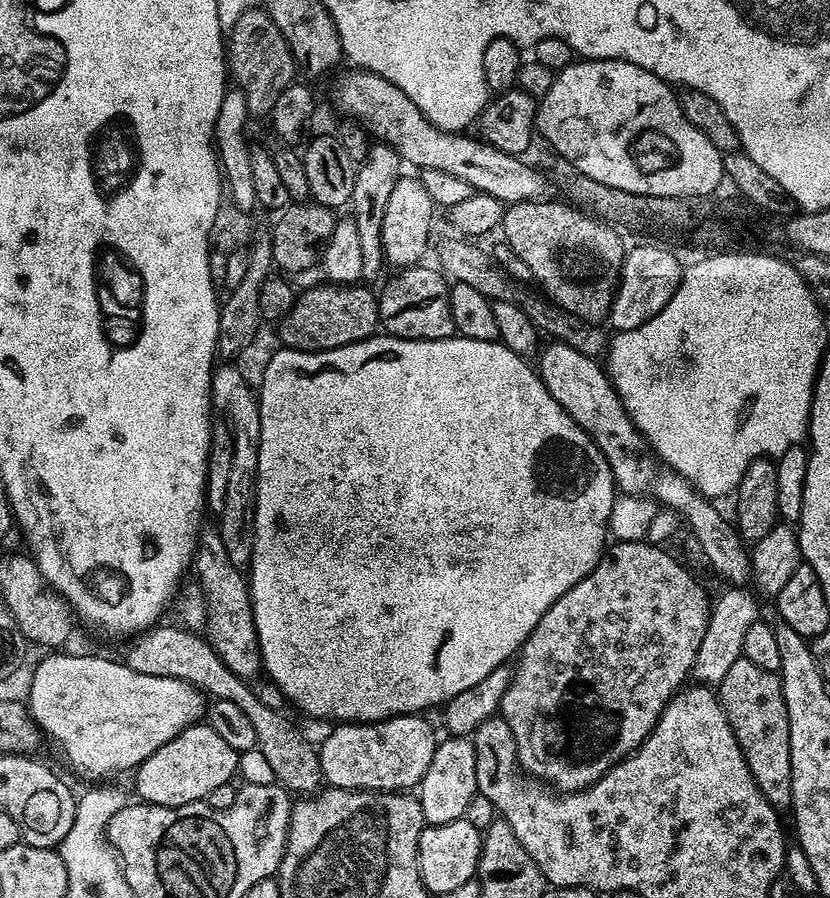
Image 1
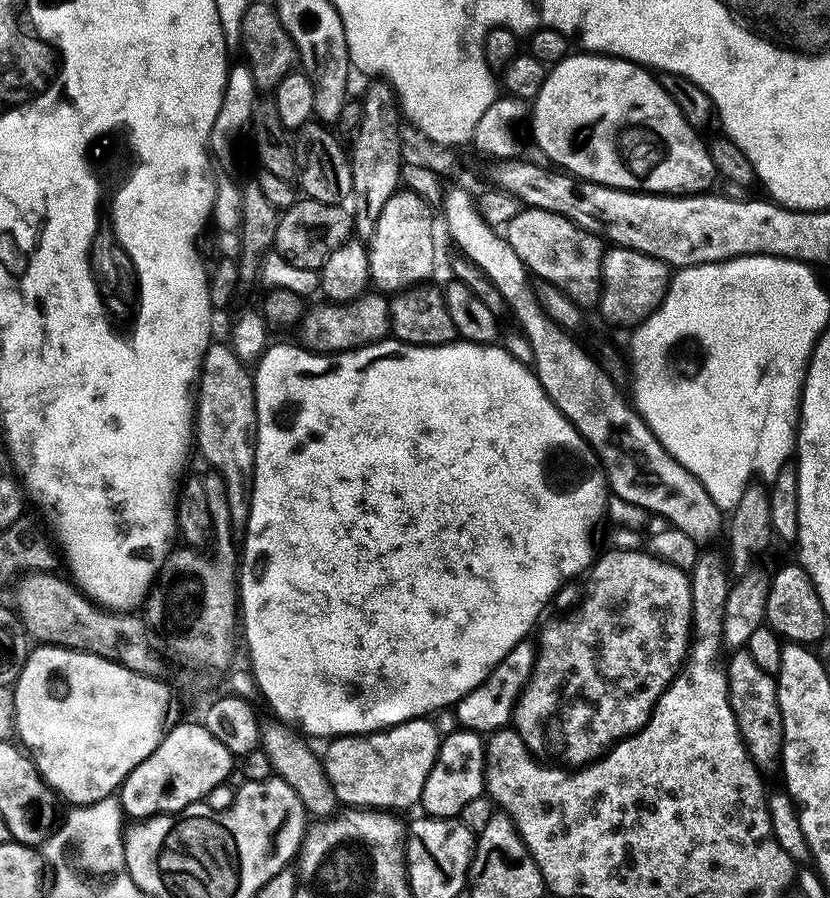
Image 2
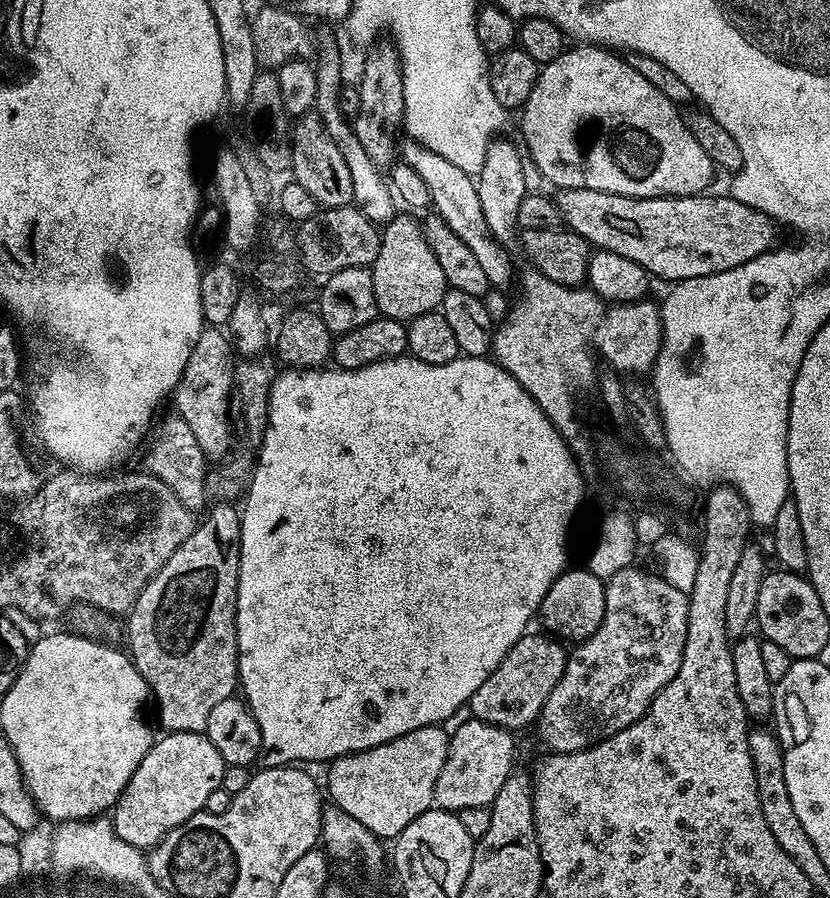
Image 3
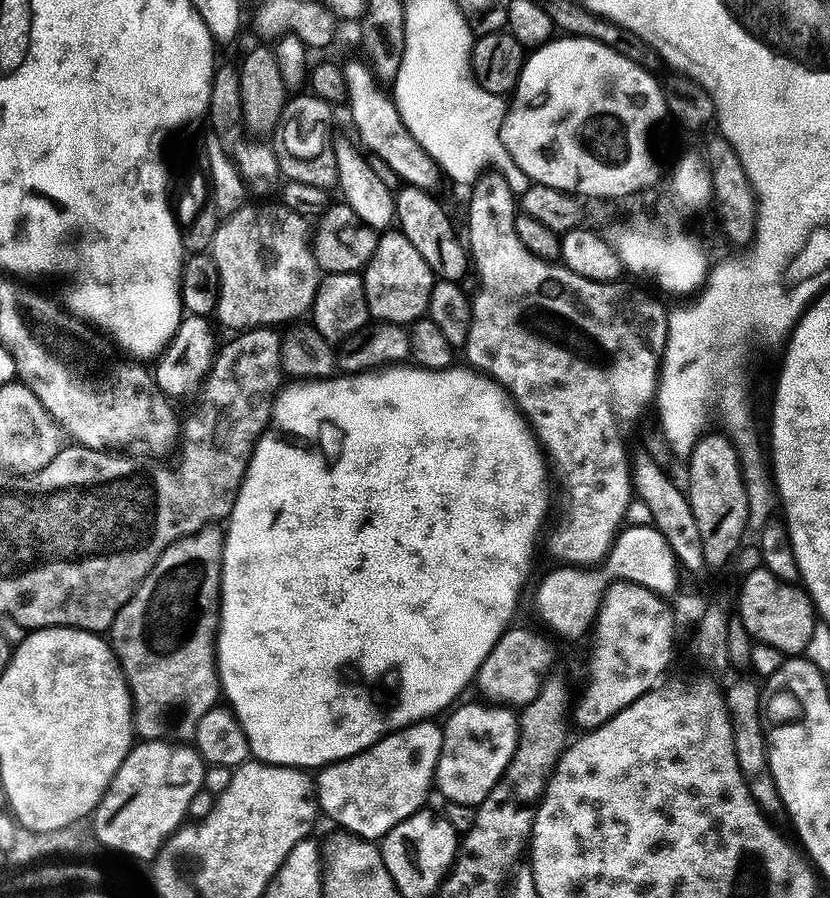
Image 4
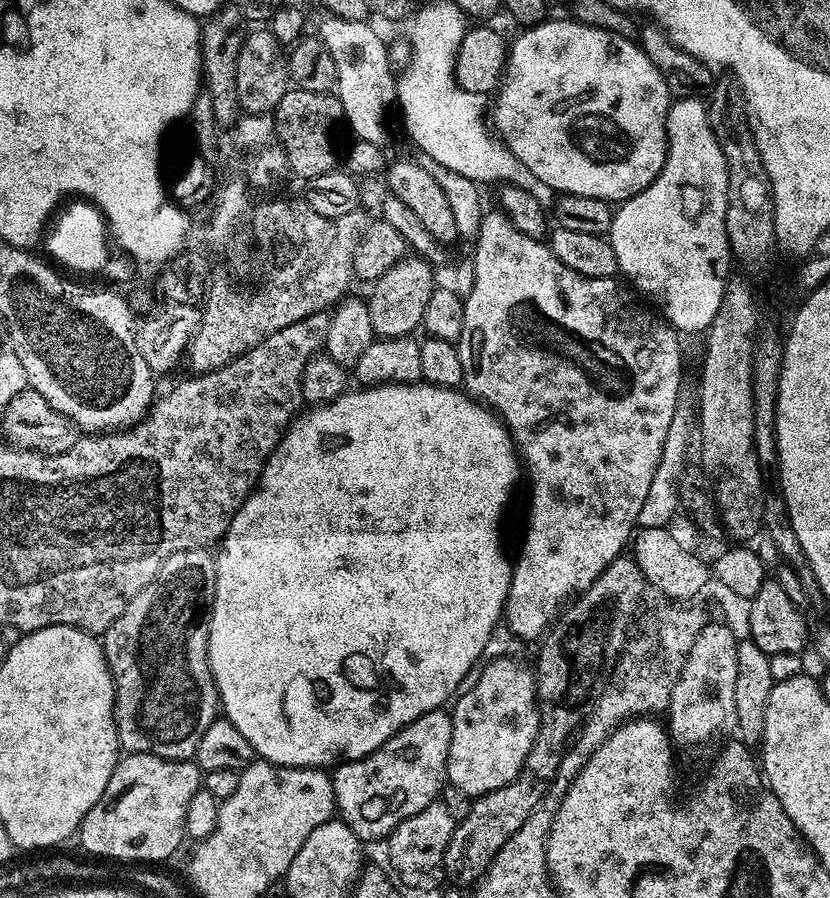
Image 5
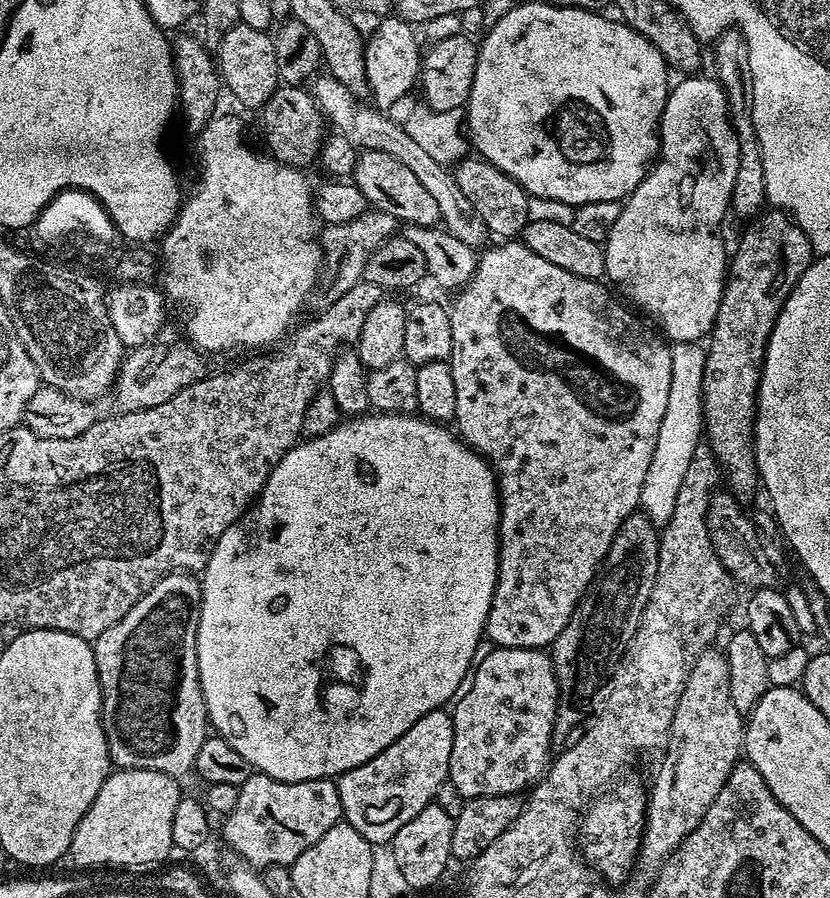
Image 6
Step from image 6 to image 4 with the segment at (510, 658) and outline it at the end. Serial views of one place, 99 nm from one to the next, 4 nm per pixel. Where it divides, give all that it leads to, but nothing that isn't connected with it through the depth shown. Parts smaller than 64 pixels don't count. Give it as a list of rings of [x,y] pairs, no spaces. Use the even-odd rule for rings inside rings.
[[[500,702],[484,703],[464,704],[461,708],[453,707],[447,713],[448,721],[442,724],[442,750],[438,754],[434,781],[435,791],[440,791],[445,801],[458,802],[471,808],[479,806],[490,790],[494,790],[520,737],[518,716],[511,707]]]

